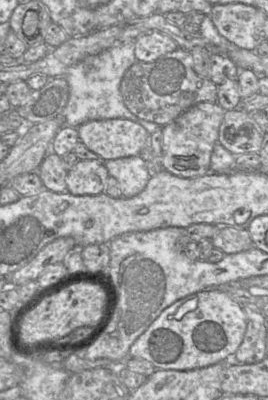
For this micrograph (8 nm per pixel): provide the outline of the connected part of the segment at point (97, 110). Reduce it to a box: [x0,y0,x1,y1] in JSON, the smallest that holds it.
[62,41,162,135]

